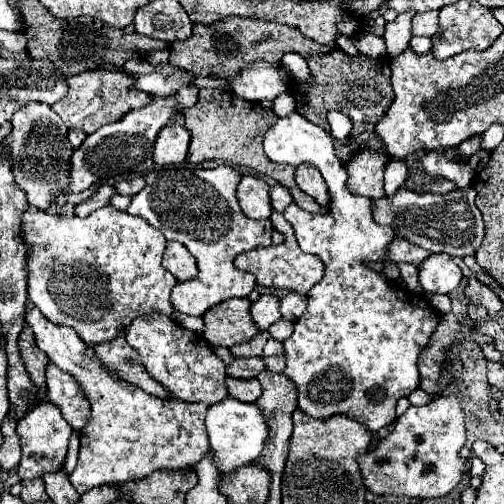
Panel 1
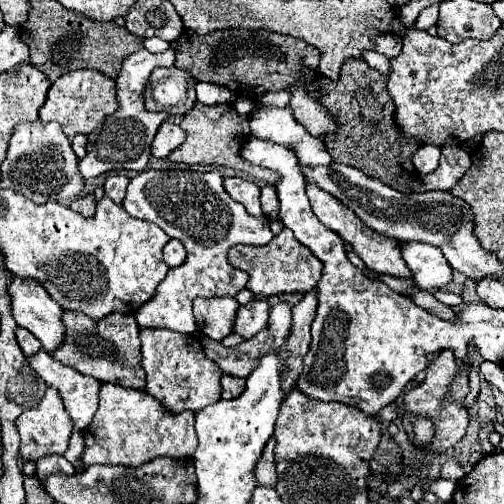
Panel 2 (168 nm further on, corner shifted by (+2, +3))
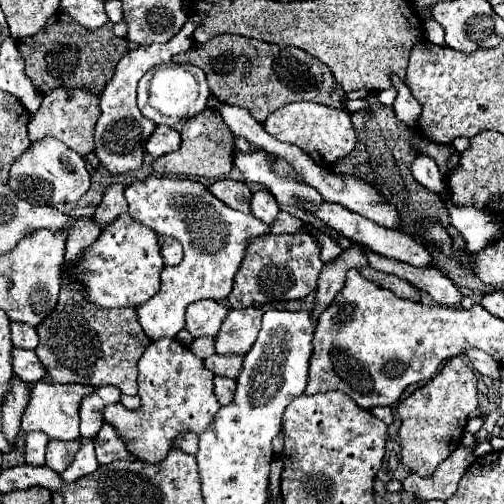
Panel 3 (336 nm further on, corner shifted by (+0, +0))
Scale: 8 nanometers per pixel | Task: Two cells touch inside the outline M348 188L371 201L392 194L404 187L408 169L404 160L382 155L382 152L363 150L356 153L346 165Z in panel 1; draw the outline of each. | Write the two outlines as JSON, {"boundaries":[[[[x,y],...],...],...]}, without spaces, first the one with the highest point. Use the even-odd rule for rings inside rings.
{"boundaries":[[[[366,149],[356,153],[346,165],[349,191],[371,201],[386,195],[384,173],[388,161],[389,157],[382,155],[382,152]]],[[[389,158],[384,173],[384,190],[387,196],[404,187],[404,182],[408,179],[408,169],[404,160]]]]}

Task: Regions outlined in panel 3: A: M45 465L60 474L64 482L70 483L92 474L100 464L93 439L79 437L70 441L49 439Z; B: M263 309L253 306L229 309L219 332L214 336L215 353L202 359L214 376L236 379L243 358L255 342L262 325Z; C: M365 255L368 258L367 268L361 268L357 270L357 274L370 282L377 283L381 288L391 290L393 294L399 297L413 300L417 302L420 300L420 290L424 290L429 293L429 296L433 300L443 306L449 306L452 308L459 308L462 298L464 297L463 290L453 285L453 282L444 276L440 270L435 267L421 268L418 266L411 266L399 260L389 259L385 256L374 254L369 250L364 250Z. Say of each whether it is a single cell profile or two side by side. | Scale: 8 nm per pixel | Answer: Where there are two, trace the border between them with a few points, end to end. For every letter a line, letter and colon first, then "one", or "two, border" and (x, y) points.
A: two, border (79, 438), (80, 447), (62, 474)
B: two, border (215, 353), (237, 353), (243, 356)
C: two, border (368, 265), (406, 279), (419, 290)

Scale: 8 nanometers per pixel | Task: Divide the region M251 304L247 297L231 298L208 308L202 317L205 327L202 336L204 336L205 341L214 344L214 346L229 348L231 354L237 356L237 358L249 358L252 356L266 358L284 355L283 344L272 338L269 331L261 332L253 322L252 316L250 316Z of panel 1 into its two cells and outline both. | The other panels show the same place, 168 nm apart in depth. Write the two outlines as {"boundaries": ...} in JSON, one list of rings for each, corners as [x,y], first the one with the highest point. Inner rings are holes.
{"boundaries":[[[[247,297],[231,298],[208,308],[202,317],[205,341],[214,346],[231,348],[259,334],[259,327],[250,316],[251,304]]],[[[259,331],[259,334],[253,336],[248,342],[241,342],[229,348],[233,356],[237,358],[249,358],[252,356],[270,356],[284,355],[283,344],[272,338],[269,331]]]]}

